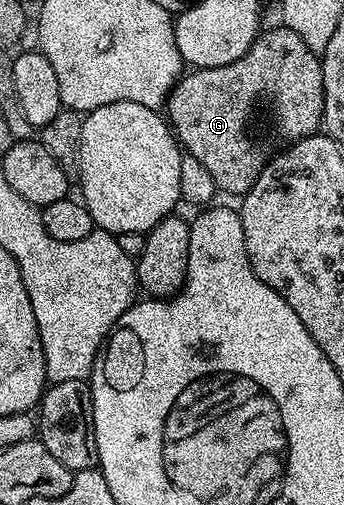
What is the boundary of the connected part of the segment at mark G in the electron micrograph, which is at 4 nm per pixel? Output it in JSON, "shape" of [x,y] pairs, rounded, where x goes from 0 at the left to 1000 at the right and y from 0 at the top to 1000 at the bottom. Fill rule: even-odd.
{"shape":[[[834,51],[762,59],[695,121],[529,147],[491,184],[485,236],[515,281],[613,343],[634,380],[712,388],[776,321],[773,309],[759,309],[756,295],[724,277],[724,218],[756,196],[782,202],[805,259],[828,279],[924,265],[945,198],[933,111]]]}

